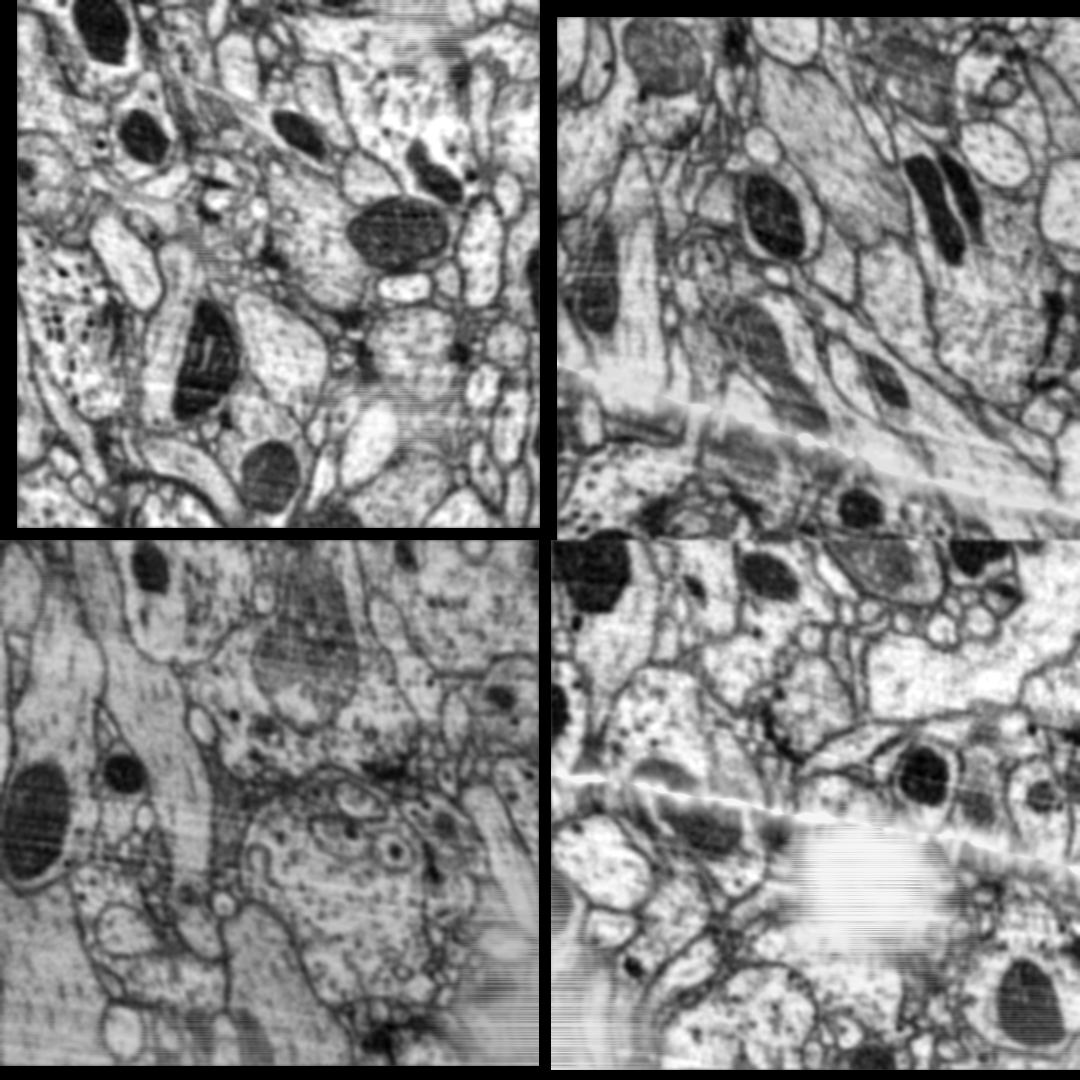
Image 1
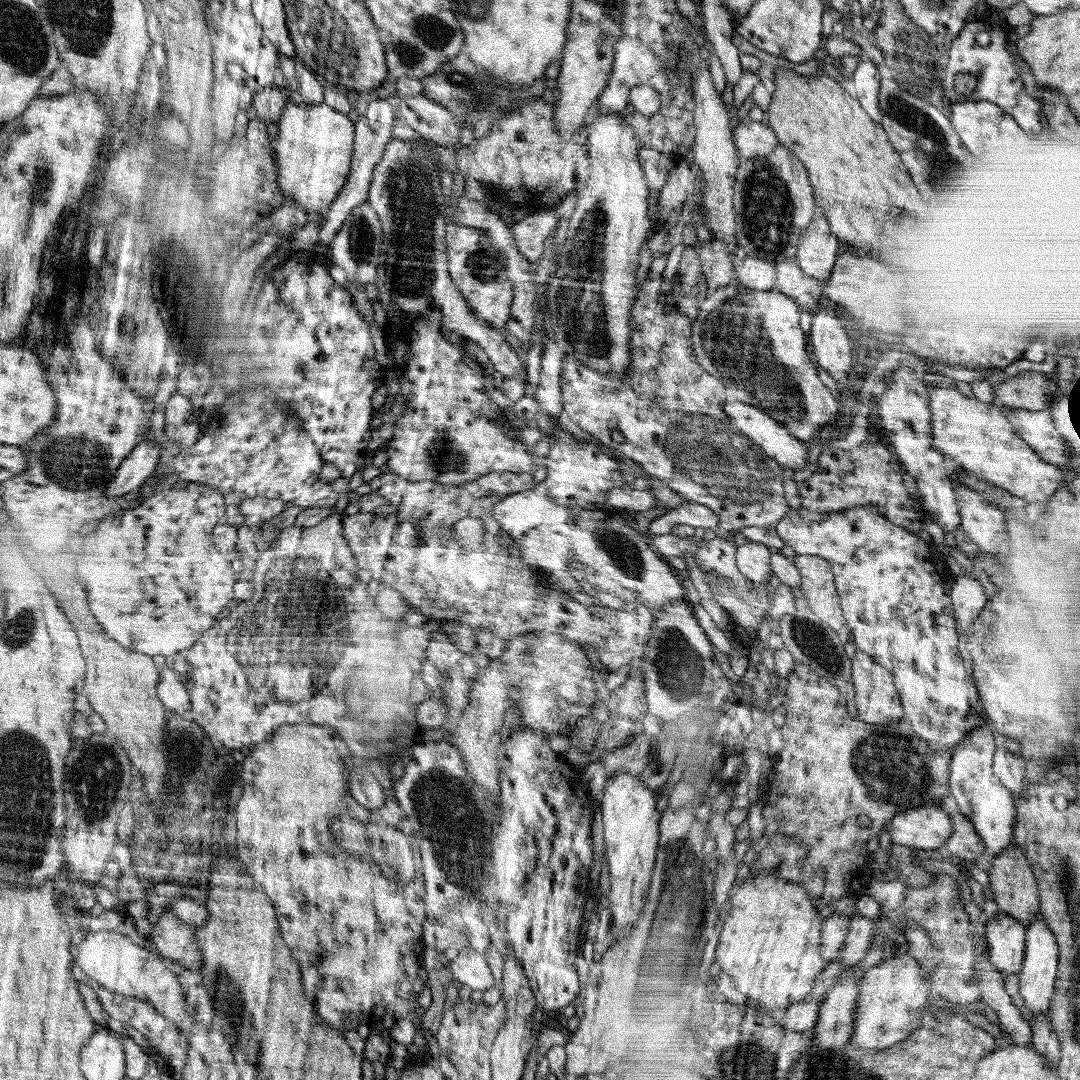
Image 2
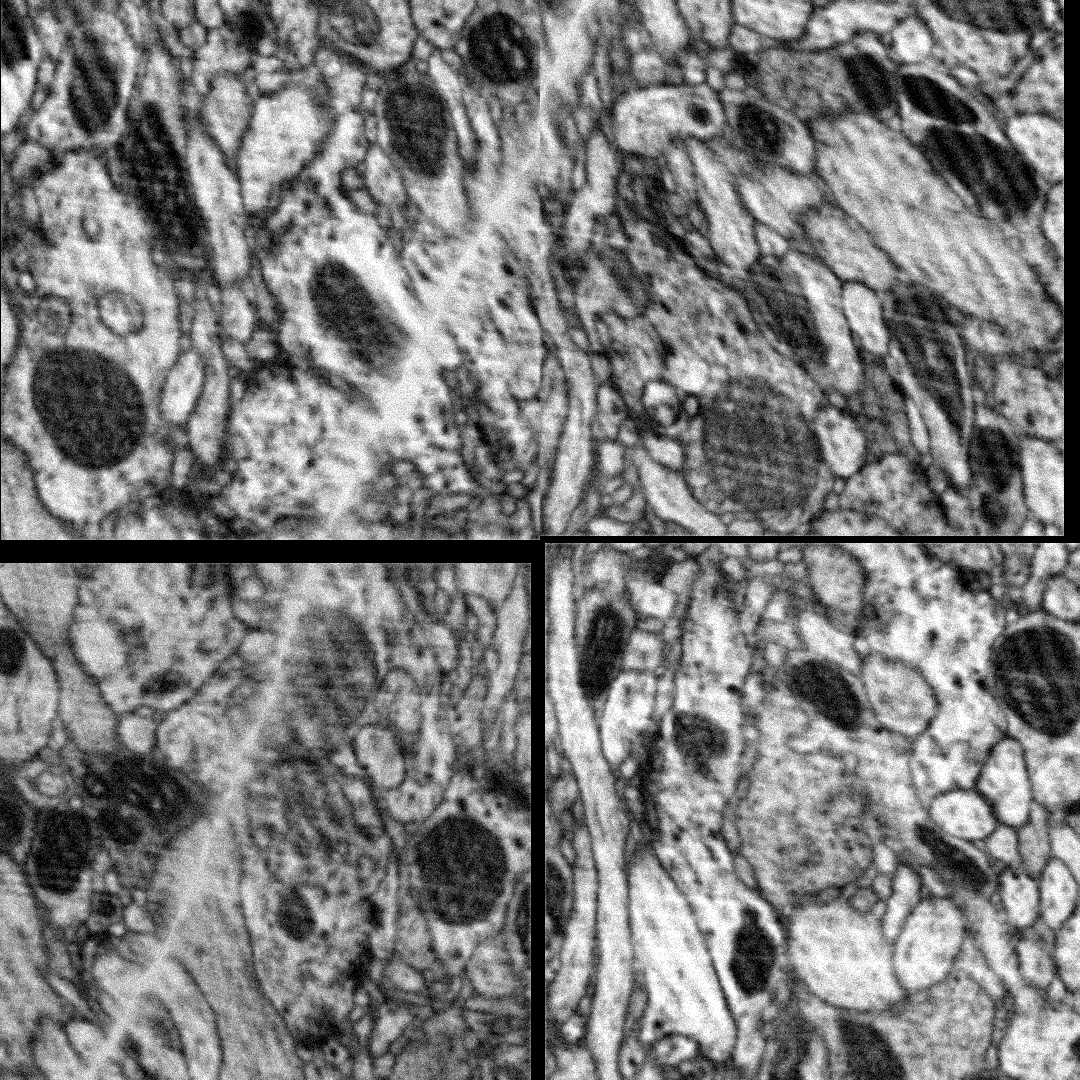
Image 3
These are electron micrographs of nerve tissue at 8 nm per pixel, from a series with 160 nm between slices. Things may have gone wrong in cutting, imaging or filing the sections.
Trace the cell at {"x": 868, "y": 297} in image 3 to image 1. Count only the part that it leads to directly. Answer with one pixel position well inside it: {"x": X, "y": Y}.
{"x": 845, "y": 370}

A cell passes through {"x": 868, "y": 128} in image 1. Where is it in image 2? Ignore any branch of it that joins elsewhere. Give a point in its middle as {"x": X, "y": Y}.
{"x": 866, "y": 80}

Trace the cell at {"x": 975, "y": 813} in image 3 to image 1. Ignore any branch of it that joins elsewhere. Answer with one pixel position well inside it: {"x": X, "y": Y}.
{"x": 409, "y": 288}

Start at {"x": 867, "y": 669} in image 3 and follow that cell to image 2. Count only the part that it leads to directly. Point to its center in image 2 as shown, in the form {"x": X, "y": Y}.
{"x": 874, "y": 689}

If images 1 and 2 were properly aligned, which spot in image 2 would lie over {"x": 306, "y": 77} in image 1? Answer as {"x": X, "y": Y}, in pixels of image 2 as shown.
{"x": 809, "y": 578}

